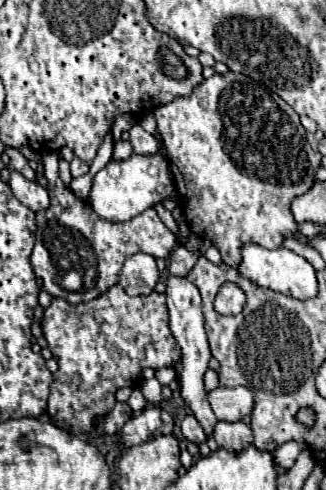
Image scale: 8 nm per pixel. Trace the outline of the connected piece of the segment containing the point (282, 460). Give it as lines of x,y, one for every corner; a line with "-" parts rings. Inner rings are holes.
289,441
289,443
285,443
285,445
281,445
281,447
277,447
277,449
273,451
275,463
277,463
279,467
283,467
283,469
291,469
291,465
295,463
297,455
299,455
303,449
307,449
307,447
301,445
301,443

